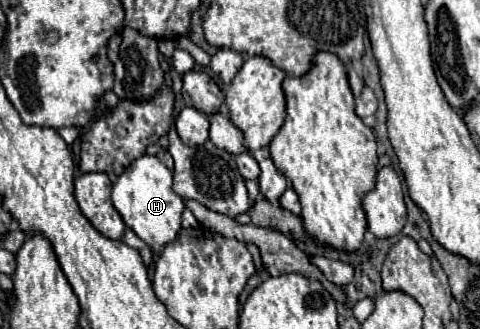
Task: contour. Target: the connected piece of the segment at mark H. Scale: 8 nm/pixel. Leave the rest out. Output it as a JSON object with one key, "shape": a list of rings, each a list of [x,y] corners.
{"shape":[[[143,154],[131,160],[127,170],[123,170],[113,184],[113,206],[121,214],[127,228],[131,228],[141,240],[145,240],[153,252],[161,252],[163,246],[173,242],[177,232],[181,230],[181,214],[185,202],[173,192],[171,182],[173,174],[167,170],[167,166],[157,156]]]}

